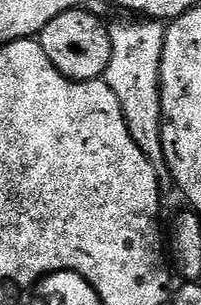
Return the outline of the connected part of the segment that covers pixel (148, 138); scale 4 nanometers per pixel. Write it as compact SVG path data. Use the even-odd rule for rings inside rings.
M135 21L136 23L116 23L109 26L112 43L112 59L109 60L104 80L121 101L133 142L144 152L155 168L157 186L164 197L174 193L176 186L171 169L164 159L162 139L162 59L166 39L165 26L161 22Z

